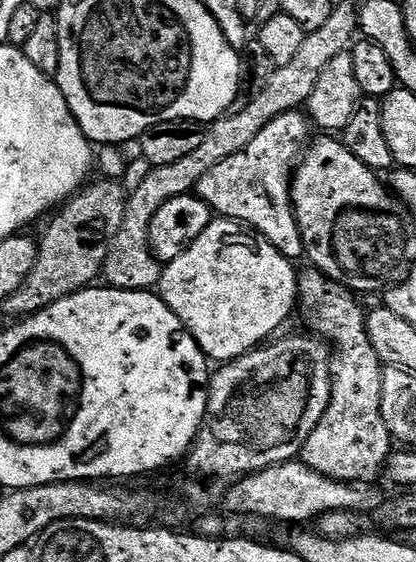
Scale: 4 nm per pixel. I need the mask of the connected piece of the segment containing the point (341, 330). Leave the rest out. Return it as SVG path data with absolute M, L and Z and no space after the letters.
M305 271L298 278L298 293L301 304L315 311L314 325L317 334L330 340L340 357L336 359L336 366L332 376L334 387L331 393L329 406L325 417L318 424L315 436L311 438L309 446L310 457L307 464L314 470L337 481L345 482L375 482L378 475L383 473L388 458L394 451L394 436L390 425L383 413L383 381L385 379L385 366L382 358L375 350L367 327L368 315L363 311L359 301L346 289L340 289L336 284L328 281L318 271Z

